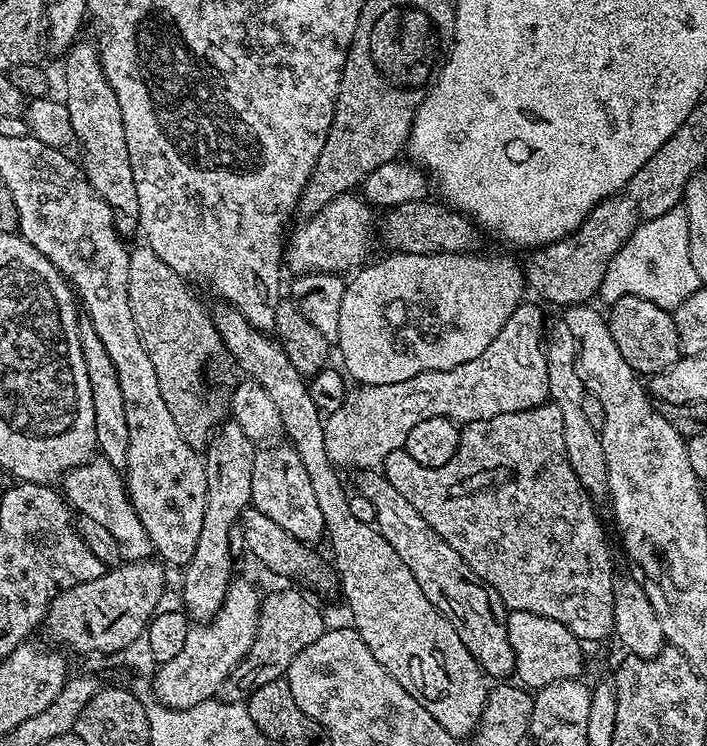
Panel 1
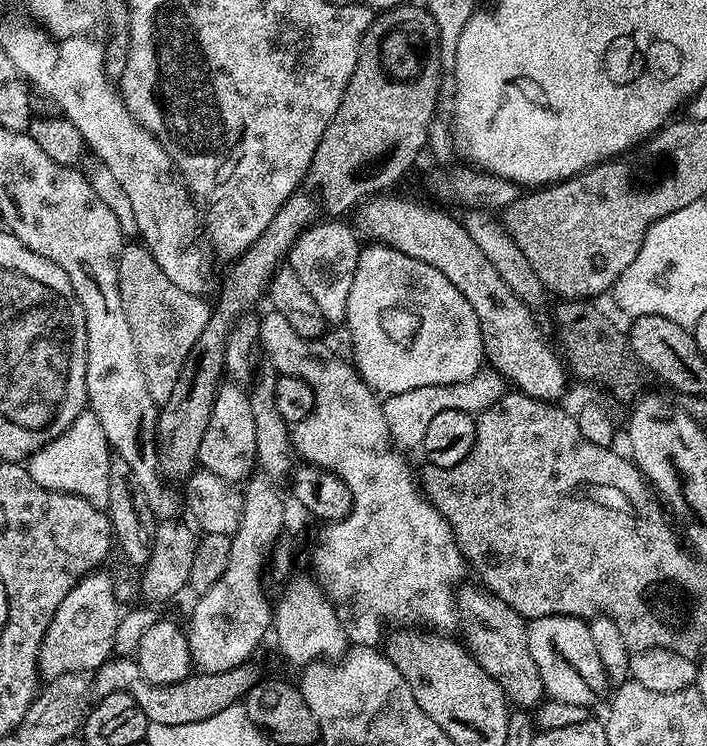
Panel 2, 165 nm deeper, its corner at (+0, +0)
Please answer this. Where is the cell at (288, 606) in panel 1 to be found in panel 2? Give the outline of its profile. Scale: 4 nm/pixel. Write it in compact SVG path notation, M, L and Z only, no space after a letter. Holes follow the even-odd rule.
M117 655L96 669L94 692L97 697L108 696L114 692L128 693L130 698L134 698L134 702L138 702L138 706L142 706L149 722L162 726L182 726L190 722L202 722L218 714L218 710L226 706L241 703L262 676L258 669L252 667L251 663L247 663L225 672L189 674L182 682L173 684L151 684L136 665L135 659L127 655Z

